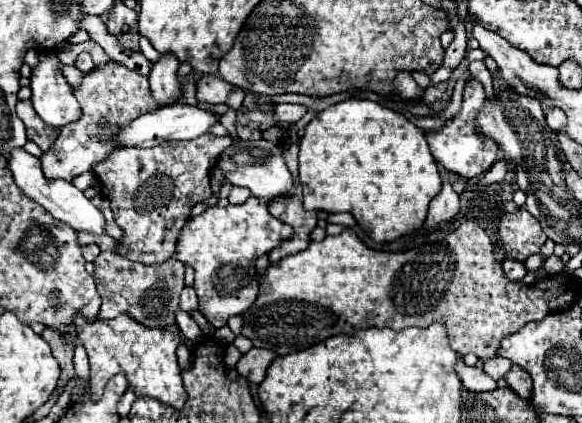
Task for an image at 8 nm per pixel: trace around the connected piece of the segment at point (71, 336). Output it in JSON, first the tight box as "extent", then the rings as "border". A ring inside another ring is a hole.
{"extent":[42,324,78,390],"border":[[[70,324],[68,326],[68,334],[62,336],[60,332],[52,330],[52,328],[46,328],[42,332],[44,340],[48,340],[48,344],[52,346],[52,354],[54,358],[58,360],[60,368],[62,368],[62,374],[60,374],[60,380],[58,380],[58,388],[64,390],[66,382],[74,376],[74,362],[72,362],[72,356],[74,356],[74,346],[78,342],[78,334],[76,334],[76,326]]]}

